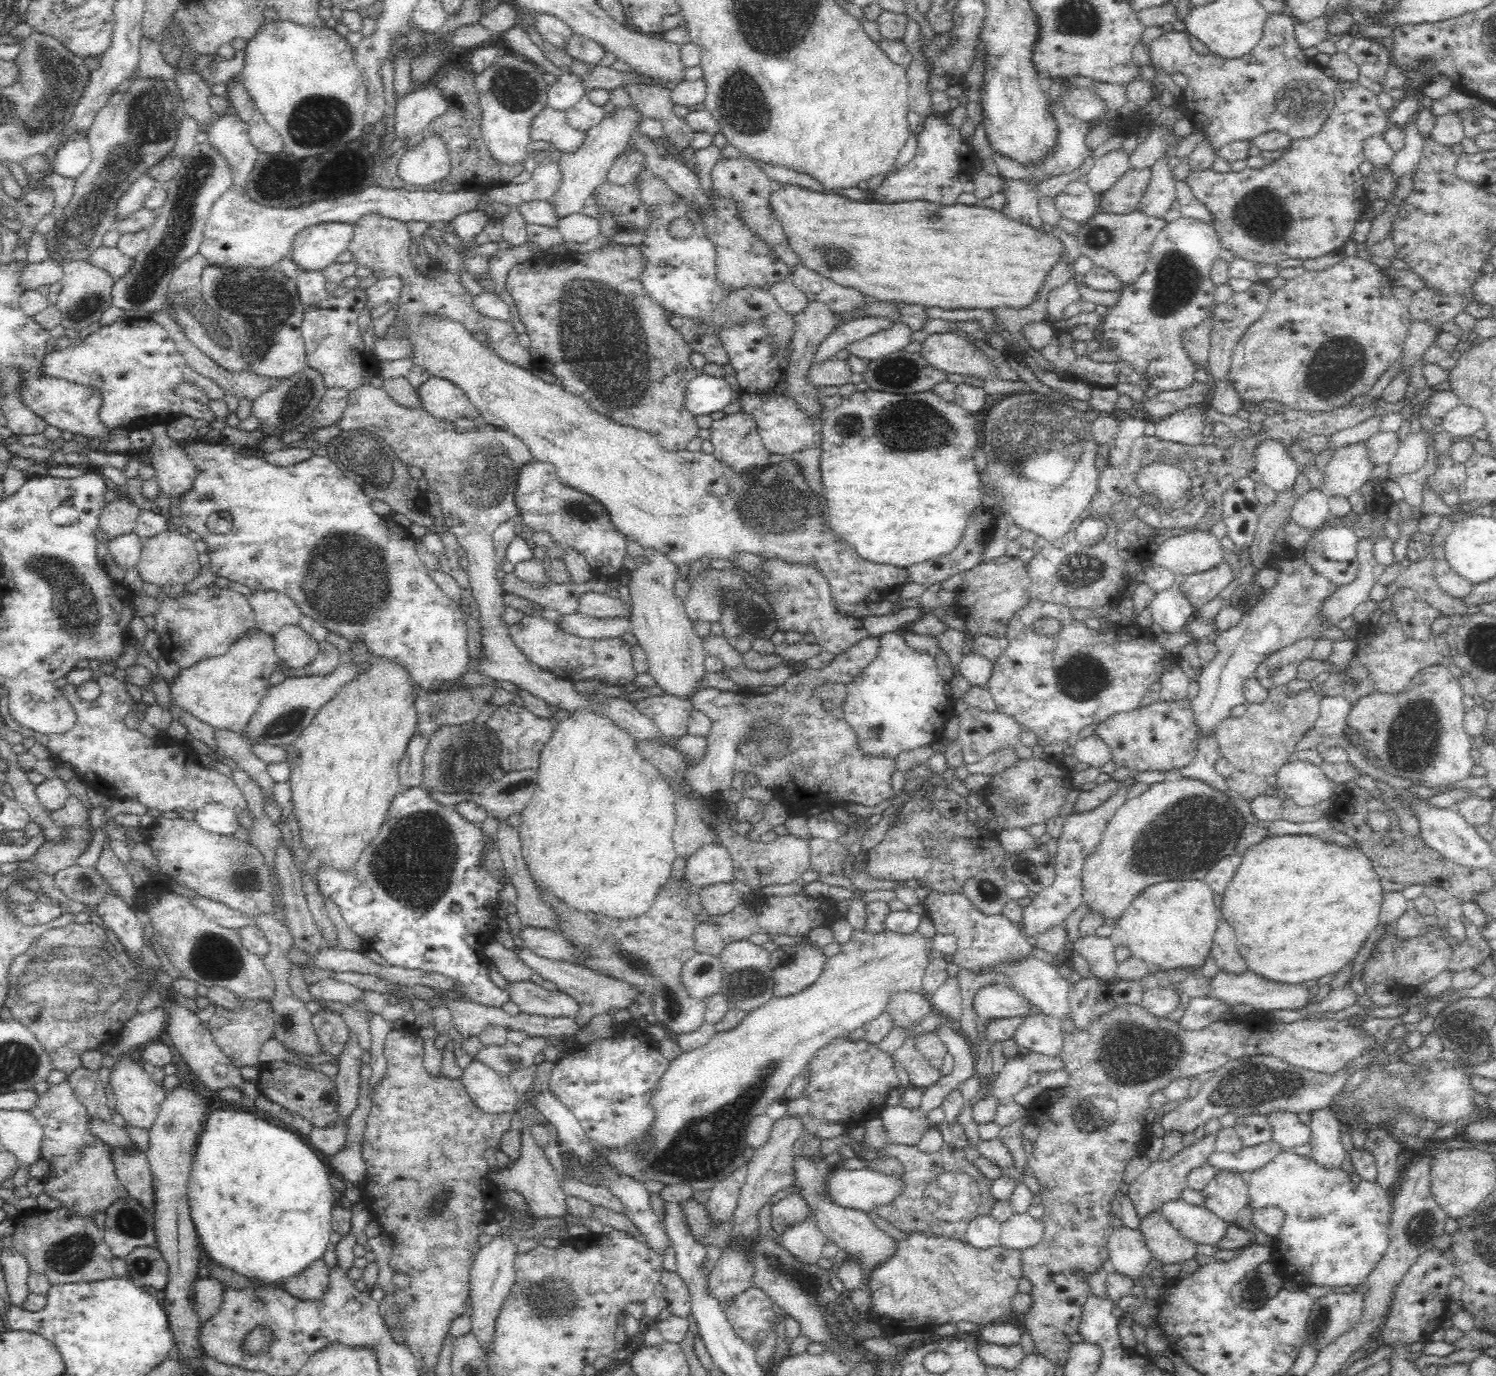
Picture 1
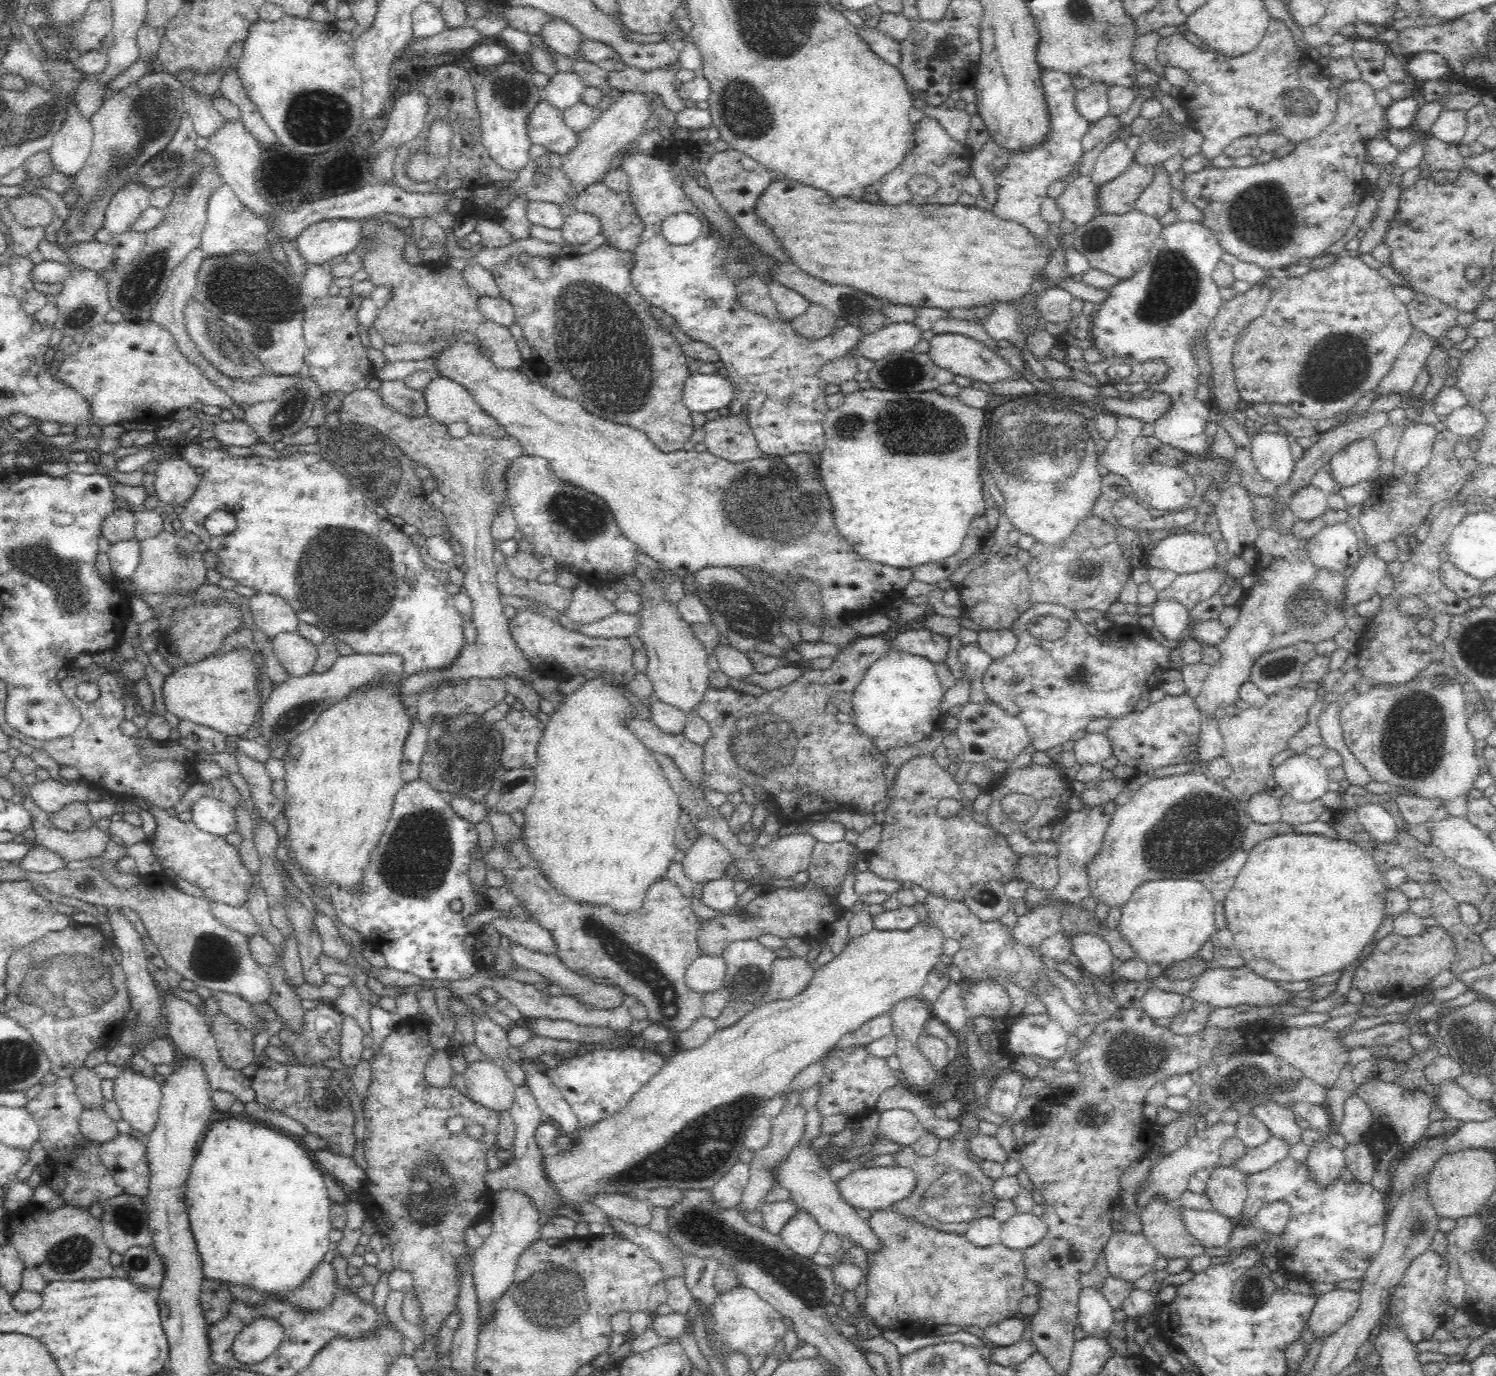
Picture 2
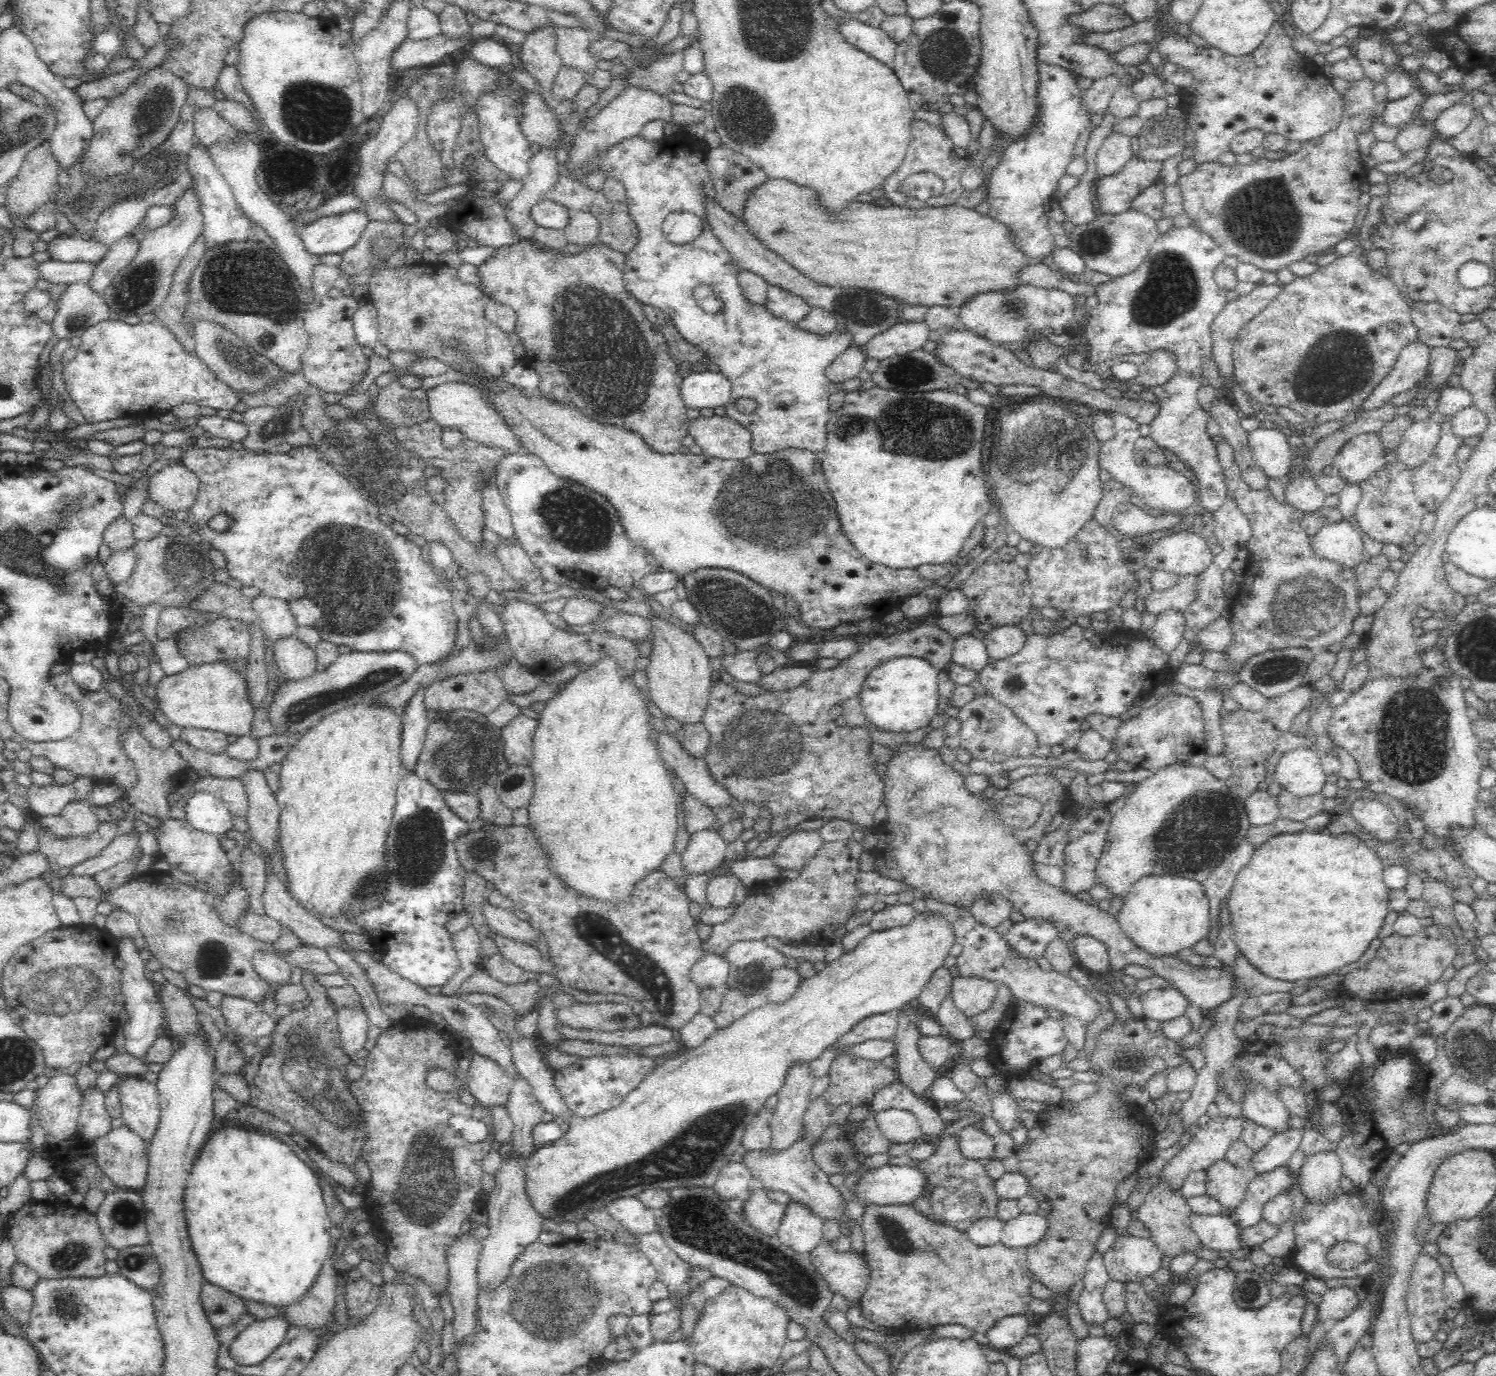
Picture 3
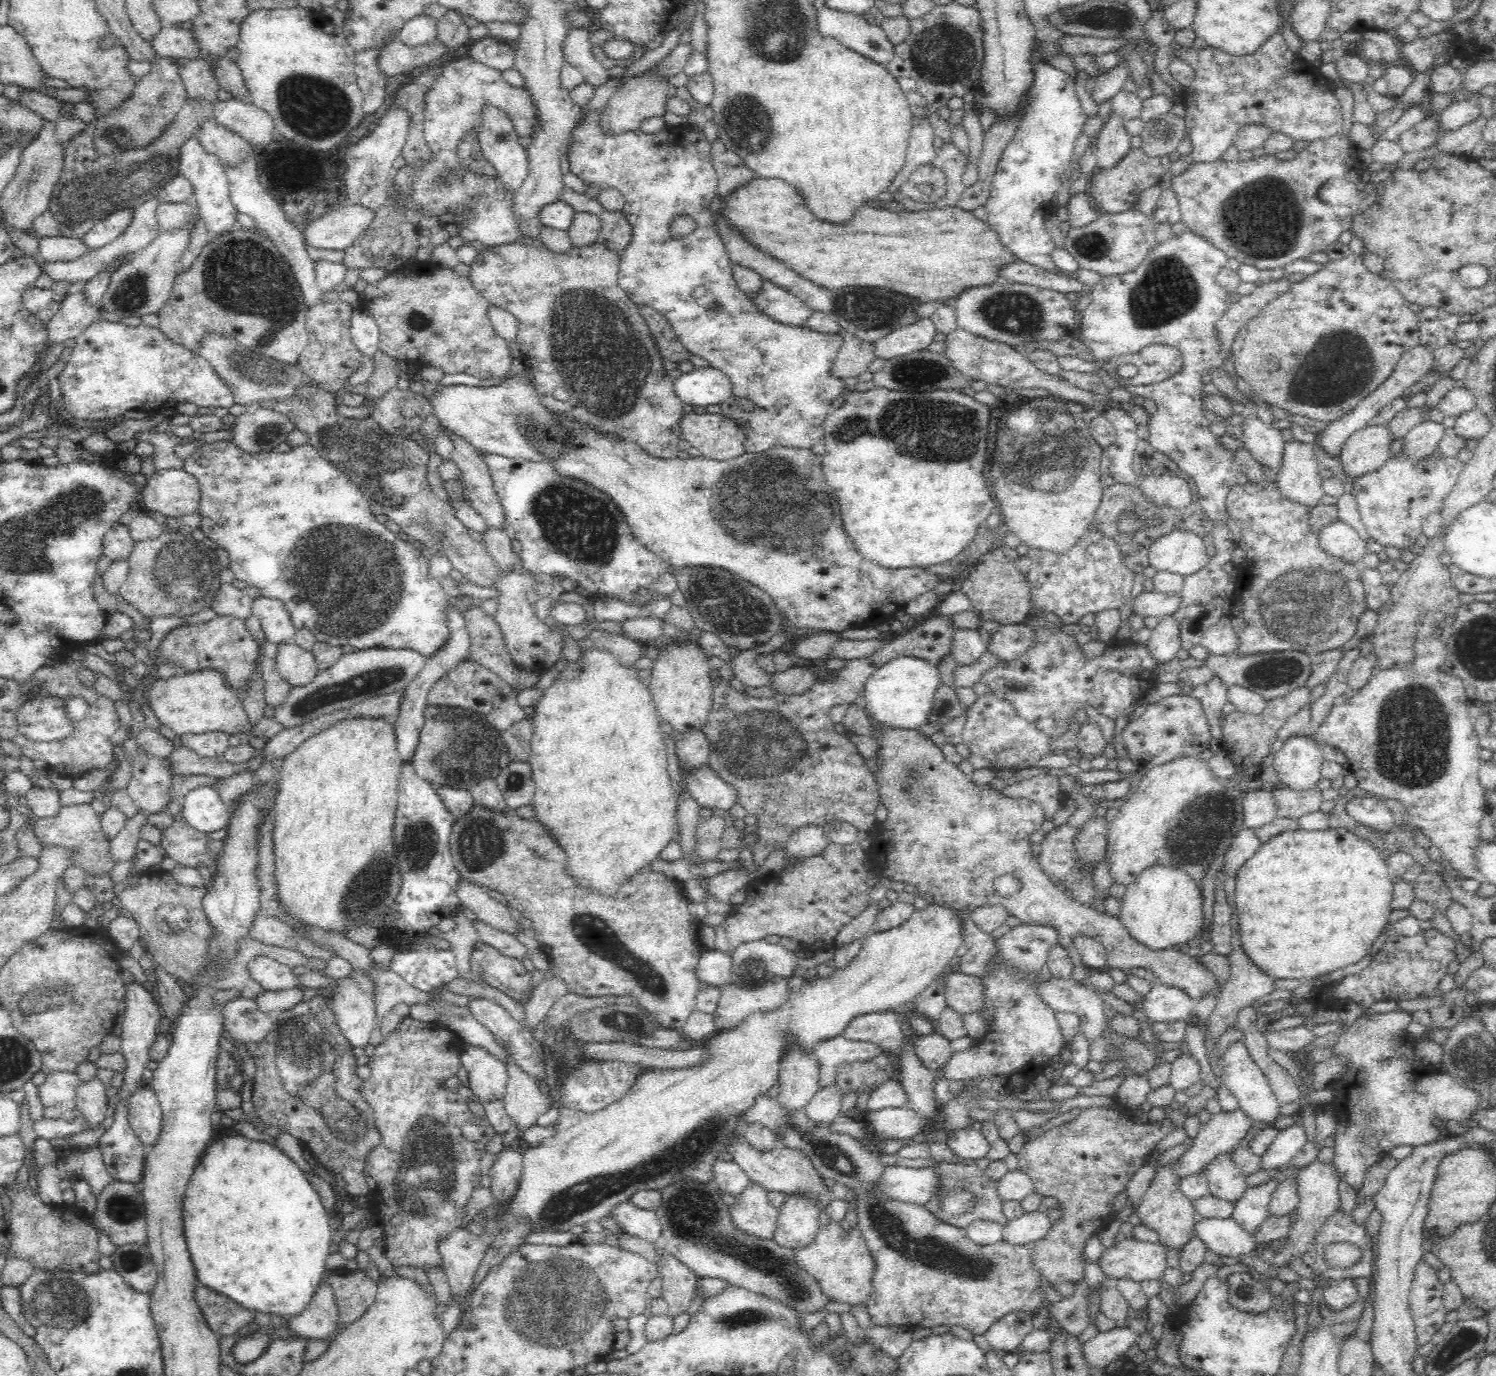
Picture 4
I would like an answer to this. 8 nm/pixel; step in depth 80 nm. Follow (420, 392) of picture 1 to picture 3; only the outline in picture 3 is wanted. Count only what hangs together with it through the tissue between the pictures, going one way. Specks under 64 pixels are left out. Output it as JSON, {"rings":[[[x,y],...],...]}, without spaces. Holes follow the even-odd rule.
{"rings":[[[442,382],[425,391],[432,420],[441,427],[458,427],[463,437],[510,449],[512,453],[525,452],[514,433],[504,424],[503,418],[487,404],[480,390],[462,382]]]}

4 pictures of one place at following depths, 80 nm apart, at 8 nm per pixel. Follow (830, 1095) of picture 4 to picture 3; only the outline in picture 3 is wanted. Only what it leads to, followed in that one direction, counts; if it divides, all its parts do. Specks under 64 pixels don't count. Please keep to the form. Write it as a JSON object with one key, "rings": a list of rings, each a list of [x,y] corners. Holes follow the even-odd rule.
{"rings":[[[822,1096],[810,1103],[803,1117],[803,1135],[788,1150],[778,1154],[767,1154],[765,1151],[745,1151],[742,1163],[750,1167],[753,1181],[761,1182],[764,1189],[780,1190],[789,1194],[792,1201],[805,1206],[822,1222],[834,1222],[838,1226],[850,1226],[852,1219],[846,1214],[847,1202],[840,1192],[840,1187],[830,1185],[828,1173],[824,1172],[812,1156],[812,1146],[829,1128],[833,1112],[826,1107]]]}

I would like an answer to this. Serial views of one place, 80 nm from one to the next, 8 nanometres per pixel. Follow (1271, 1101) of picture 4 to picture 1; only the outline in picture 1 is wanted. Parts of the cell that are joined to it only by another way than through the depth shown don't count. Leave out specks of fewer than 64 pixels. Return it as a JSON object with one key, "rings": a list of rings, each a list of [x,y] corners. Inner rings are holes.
{"rings":[[[1274,1112],[1267,1116],[1273,1129],[1273,1140],[1282,1149],[1308,1144],[1311,1138],[1309,1124],[1300,1120],[1300,1116],[1287,1112]]]}

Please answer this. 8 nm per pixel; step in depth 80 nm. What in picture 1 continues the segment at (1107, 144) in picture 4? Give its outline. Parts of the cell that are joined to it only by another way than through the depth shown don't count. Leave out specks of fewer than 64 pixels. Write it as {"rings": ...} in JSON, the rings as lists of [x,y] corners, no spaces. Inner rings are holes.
{"rings":[[[1122,148],[1106,153],[1094,161],[1094,166],[1085,174],[1083,180],[1093,193],[1100,197],[1106,190],[1110,190],[1124,176],[1124,173],[1131,170],[1128,156],[1130,154],[1124,152]]]}

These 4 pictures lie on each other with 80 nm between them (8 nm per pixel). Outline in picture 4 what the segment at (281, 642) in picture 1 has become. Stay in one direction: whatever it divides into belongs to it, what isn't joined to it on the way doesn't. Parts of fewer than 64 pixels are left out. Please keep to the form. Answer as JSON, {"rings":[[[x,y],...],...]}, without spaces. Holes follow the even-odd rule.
{"rings":[[[294,641],[277,645],[276,666],[280,676],[286,679],[290,686],[310,682],[319,670],[313,652],[300,647]]]}

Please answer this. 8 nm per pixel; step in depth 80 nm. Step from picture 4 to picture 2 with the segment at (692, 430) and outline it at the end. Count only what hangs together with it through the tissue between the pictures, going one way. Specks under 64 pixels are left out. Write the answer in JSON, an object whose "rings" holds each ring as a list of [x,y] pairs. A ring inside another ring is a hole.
{"rings":[[[730,413],[728,416],[709,420],[702,425],[702,430],[706,450],[728,462],[740,464],[766,456],[761,452],[744,413]]]}

